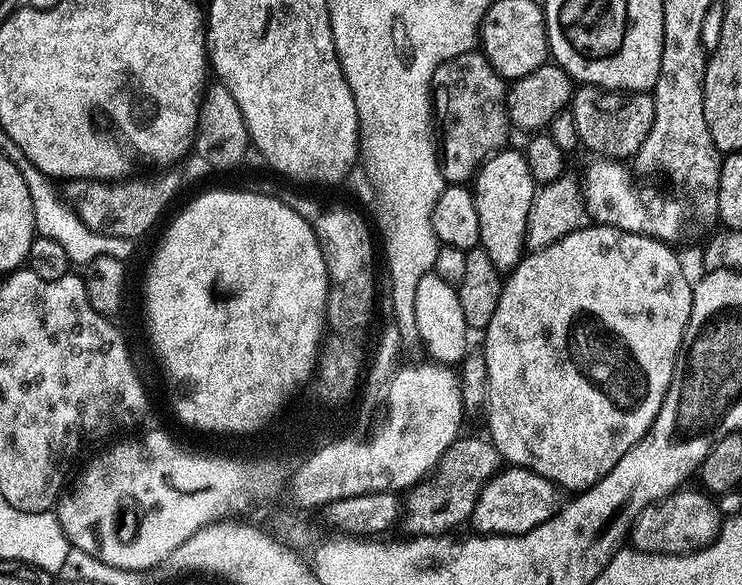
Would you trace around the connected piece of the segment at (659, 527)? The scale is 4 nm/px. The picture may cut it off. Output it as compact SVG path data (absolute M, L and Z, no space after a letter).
M677 490L665 500L646 506L646 510L636 516L630 533L631 547L649 556L686 556L716 541L722 523L717 501L700 490L684 491Z

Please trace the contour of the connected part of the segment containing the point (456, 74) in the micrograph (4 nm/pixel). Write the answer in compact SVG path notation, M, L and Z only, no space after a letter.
M473 50L439 64L432 87L440 173L448 184L467 185L479 172L480 165L507 145L504 143L510 133L510 121L505 81L490 66L483 51Z

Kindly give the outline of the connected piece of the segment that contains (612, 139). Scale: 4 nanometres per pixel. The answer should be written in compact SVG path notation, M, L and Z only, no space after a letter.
M580 86L573 91L570 110L574 114L574 126L578 126L581 145L596 152L597 157L621 162L635 157L636 151L646 142L650 126L654 126L654 102L646 92L621 92L601 90L595 86Z

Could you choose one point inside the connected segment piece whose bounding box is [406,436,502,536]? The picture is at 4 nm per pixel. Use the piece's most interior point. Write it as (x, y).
(432, 509)

